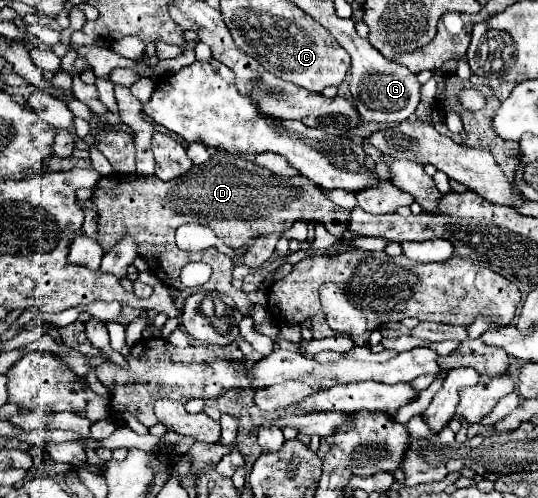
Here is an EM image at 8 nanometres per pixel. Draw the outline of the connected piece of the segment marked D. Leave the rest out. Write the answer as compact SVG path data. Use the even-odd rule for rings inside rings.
M216 152L206 164L192 166L190 172L170 182L140 174L104 176L94 188L92 202L98 206L98 244L102 250L108 252L122 238L132 236L138 254L148 262L150 272L160 282L176 290L184 290L184 284L180 282L180 270L194 260L190 258L190 252L203 250L204 254L216 254L220 251L224 256L232 256L234 251L228 247L230 244L240 246L262 234L284 232L298 220L322 222L330 234L340 238L346 230L350 214L348 210L336 206L306 176L298 174L292 178L278 178L270 170L258 166L254 158L226 152ZM182 216L214 220L214 232L218 238L204 224L190 222L180 226ZM174 232L176 246L180 250L174 246Z

